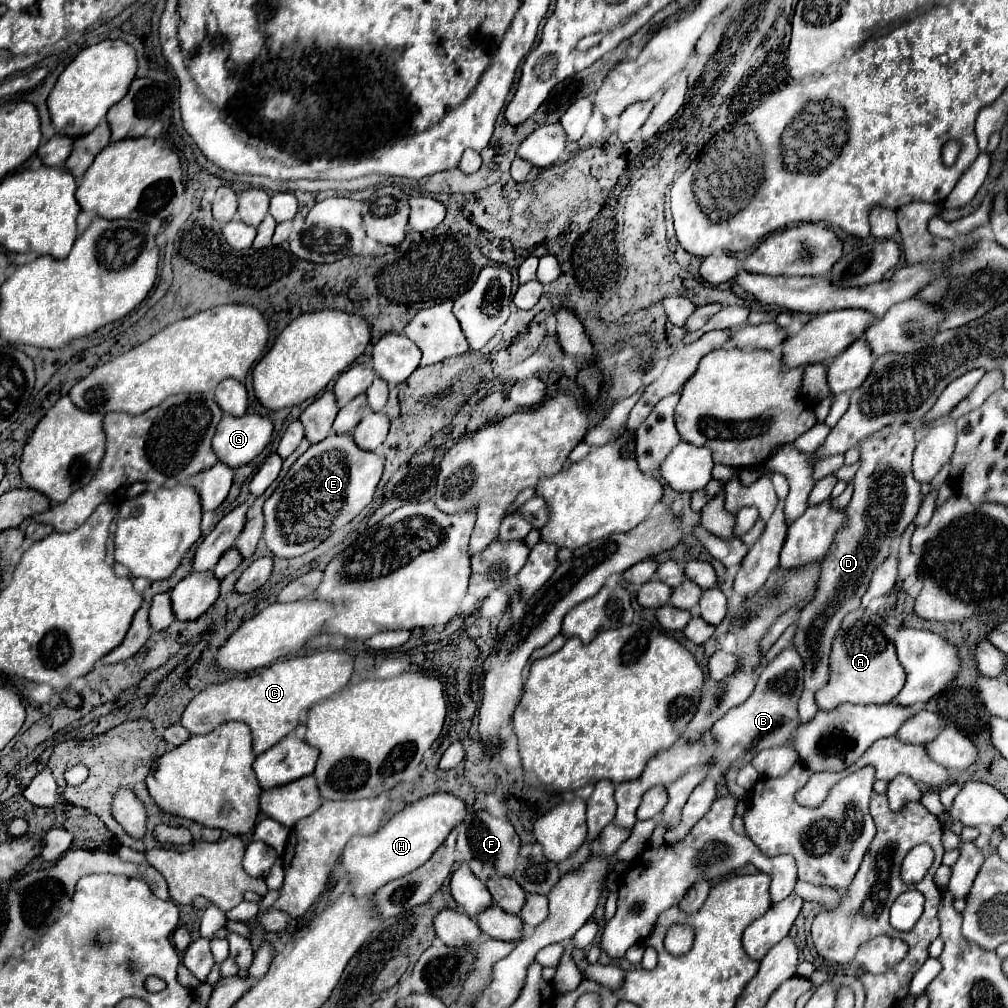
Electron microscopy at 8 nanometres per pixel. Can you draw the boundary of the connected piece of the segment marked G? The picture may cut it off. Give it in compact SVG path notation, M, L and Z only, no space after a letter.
M224 415L214 435L214 453L232 469L252 461L270 441L274 425L262 415Z

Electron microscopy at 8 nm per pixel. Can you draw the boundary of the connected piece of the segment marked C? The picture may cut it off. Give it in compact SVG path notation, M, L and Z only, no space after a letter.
M318 651L312 655L276 661L250 675L206 687L188 703L180 723L194 735L204 735L222 723L242 721L252 729L254 751L264 753L296 729L298 715L302 711L308 711L312 705L318 705L338 693L350 681L352 671L354 659L346 651Z

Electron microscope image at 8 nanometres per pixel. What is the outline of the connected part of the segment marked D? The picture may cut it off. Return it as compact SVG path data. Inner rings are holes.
M906 423L888 437L872 435L860 443L860 469L854 475L852 501L844 509L846 523L836 533L830 551L820 565L816 595L800 611L796 635L792 639L792 647L804 661L804 693L798 703L802 723L818 713L814 695L828 683L828 657L844 617L860 607L860 599L870 585L874 569L890 557L892 541L914 521L924 501L920 483L912 477L912 453L916 449L914 433L914 427Z

